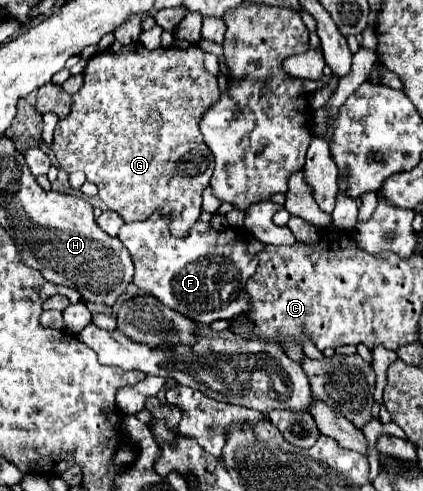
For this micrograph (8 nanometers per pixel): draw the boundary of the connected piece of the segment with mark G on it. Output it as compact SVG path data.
M114 43L108 51L104 53L96 53L84 73L84 85L82 89L72 95L72 111L66 119L58 121L56 129L54 129L54 145L52 145L52 151L60 163L60 167L66 171L66 173L74 173L74 171L84 171L86 173L86 179L92 181L96 187L98 187L98 197L108 205L110 211L116 211L126 223L132 223L132 221L144 221L148 219L154 211L160 211L160 213L168 213L172 215L172 233L174 235L186 235L188 229L194 225L194 221L200 217L200 209L202 209L202 191L208 187L210 183L210 177L212 177L212 169L214 169L214 157L212 157L212 151L208 149L208 145L204 143L202 139L202 133L198 129L198 121L200 117L204 115L204 111L214 103L218 101L220 97L220 89L218 89L218 83L216 83L216 77L210 75L206 69L204 69L204 53L198 45L192 45L188 49L178 49L178 47L160 47L160 49L146 49L142 43L130 43L130 45L120 45L120 43Z

